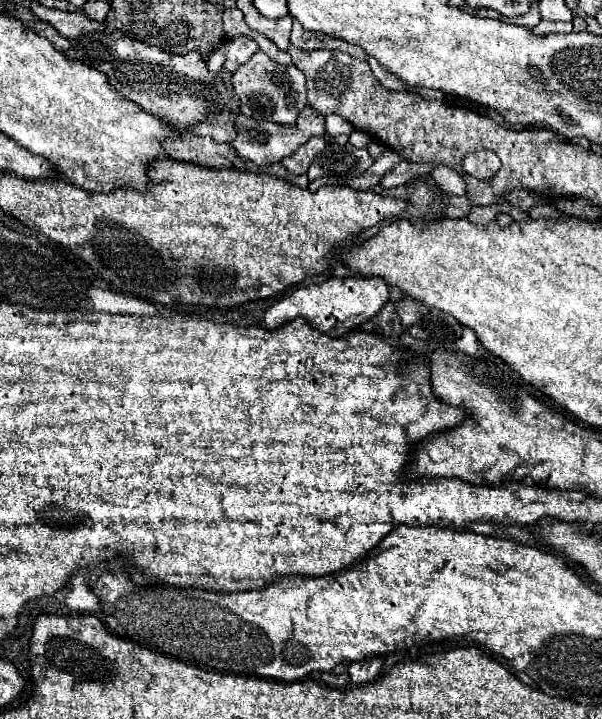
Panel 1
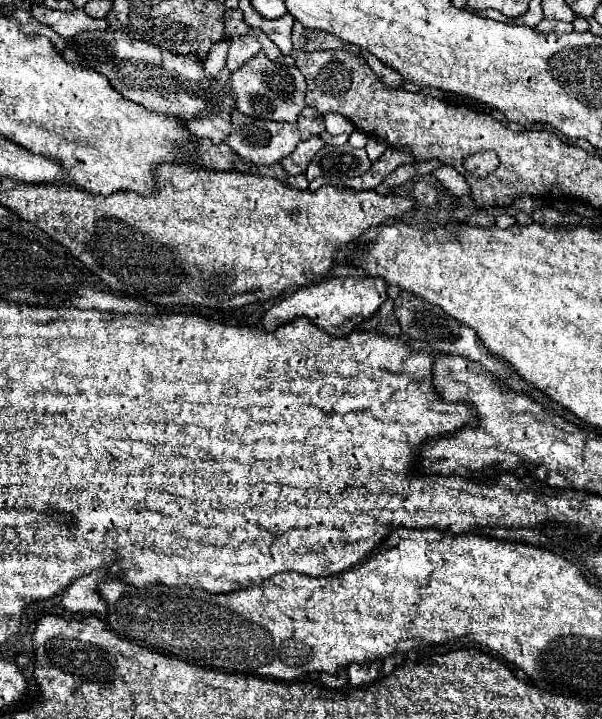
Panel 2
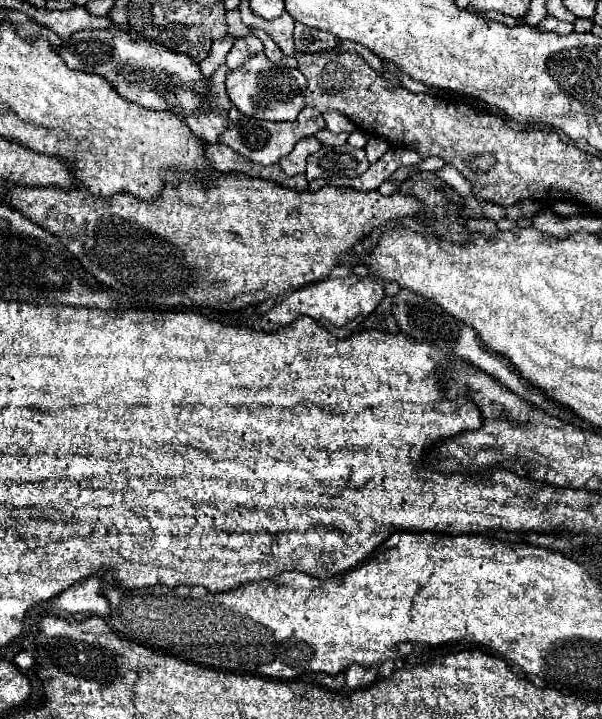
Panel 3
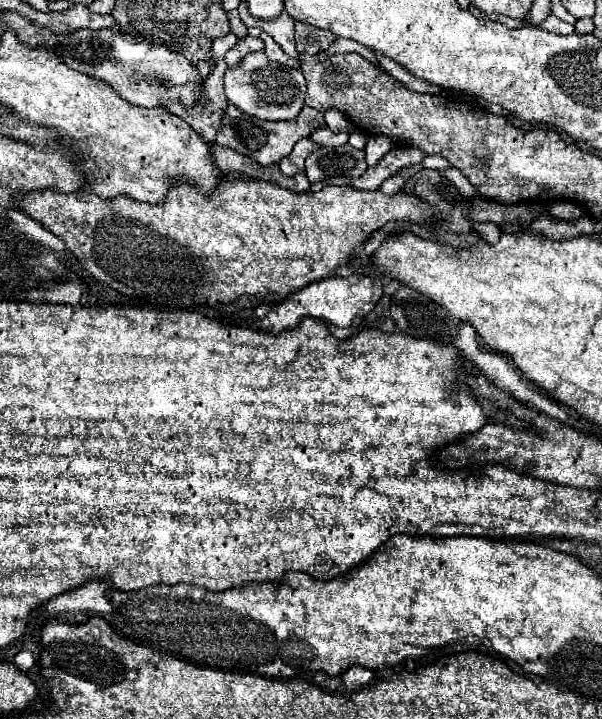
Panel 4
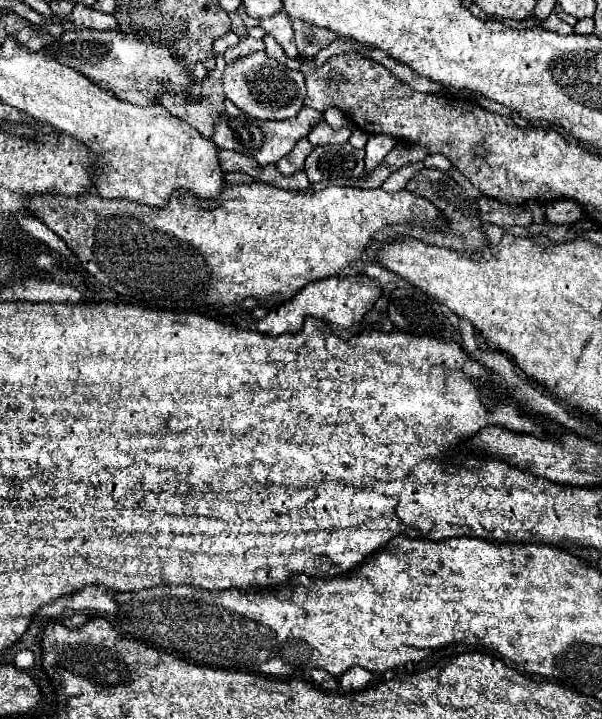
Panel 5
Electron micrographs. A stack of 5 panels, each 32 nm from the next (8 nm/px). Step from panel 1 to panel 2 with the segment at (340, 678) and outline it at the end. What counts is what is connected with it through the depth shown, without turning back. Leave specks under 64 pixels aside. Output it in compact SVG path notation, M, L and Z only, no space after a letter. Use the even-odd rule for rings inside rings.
M339 668L338 672L334 675L321 673L319 681L327 688L340 690L345 687L348 682L346 669Z

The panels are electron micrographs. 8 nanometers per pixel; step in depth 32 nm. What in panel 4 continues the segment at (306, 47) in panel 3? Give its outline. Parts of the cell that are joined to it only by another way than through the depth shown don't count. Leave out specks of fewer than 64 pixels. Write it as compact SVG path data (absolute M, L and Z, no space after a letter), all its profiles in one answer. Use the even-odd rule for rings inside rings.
M296 22L294 26L296 26L296 48L300 54L314 56L320 50L326 50L336 40L336 36L330 30L322 30L306 22Z

